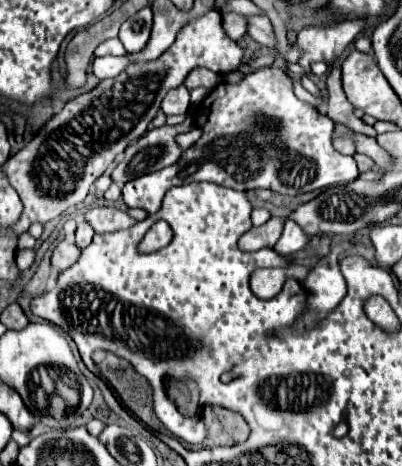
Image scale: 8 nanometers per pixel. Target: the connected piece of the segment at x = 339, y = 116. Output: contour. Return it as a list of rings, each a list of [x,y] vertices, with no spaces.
[[[332,66],[328,70],[326,76],[326,88],[328,88],[328,106],[326,106],[326,114],[334,120],[344,124],[346,128],[350,128],[352,132],[360,132],[366,136],[376,136],[376,130],[368,124],[364,124],[360,118],[356,118],[352,104],[346,100],[346,94],[342,90],[342,82],[340,82],[340,66]]]

